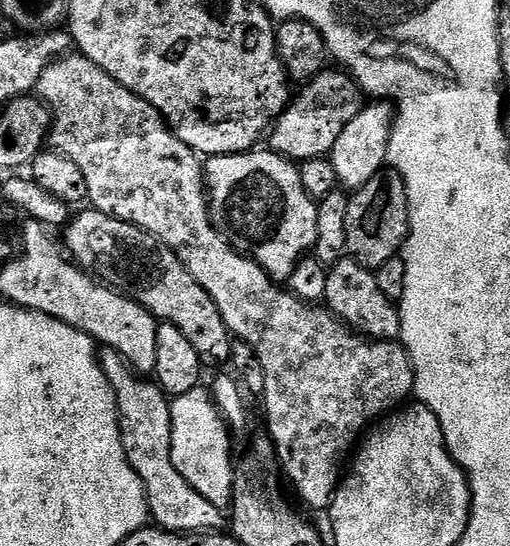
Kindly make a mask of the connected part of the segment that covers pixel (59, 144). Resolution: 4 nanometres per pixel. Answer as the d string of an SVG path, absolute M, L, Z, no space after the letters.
M66 54L60 58L54 59L53 63L45 67L43 74L39 74L39 82L37 83L35 92L51 113L51 127L48 130L47 137L48 147L52 149L56 155L63 156L66 160L72 162L73 165L81 171L83 178L87 182L87 190L89 191L88 203L92 205L96 211L107 214L108 216L113 216L115 219L122 220L128 224L139 226L143 231L152 234L156 240L161 241L166 248L172 248L174 254L179 258L179 262L191 274L191 278L195 278L195 282L197 282L199 286L203 286L203 290L207 290L207 294L211 296L211 302L215 302L215 306L219 310L219 314L223 316L223 322L229 327L230 333L232 333L240 343L251 346L251 350L255 350L255 354L259 360L259 366L263 366L263 374L265 375L265 385L263 386L265 424L269 427L269 429L267 429L267 435L269 439L273 441L276 463L279 465L280 471L282 468L282 470L285 471L286 478L293 483L293 488L297 491L298 498L301 499L307 507L314 508L315 511L324 513L326 509L328 509L330 502L333 501L333 495L337 493L337 486L339 483L337 471L340 470L341 463L345 460L345 455L347 455L347 460L351 449L362 439L363 433L370 425L380 421L382 418L388 417L394 410L400 409L402 405L414 395L413 364L409 361L408 352L397 342L371 340L363 336L358 336L352 328L346 328L332 312L317 304L304 304L297 296L293 295L292 292L282 287L280 283L270 280L269 276L256 262L250 260L248 256L242 256L240 252L235 252L233 247L226 242L225 237L220 235L217 229L209 223L209 199L205 187L203 164L199 159L198 153L191 151L182 140L178 139L178 137L170 131L165 120L162 119L161 115L155 110L155 106L151 106L147 101L143 98L139 98L131 90L119 86L119 82L115 82L115 78L111 78L111 74L99 70L99 66L95 66L95 62L91 62L87 57L80 54Z

